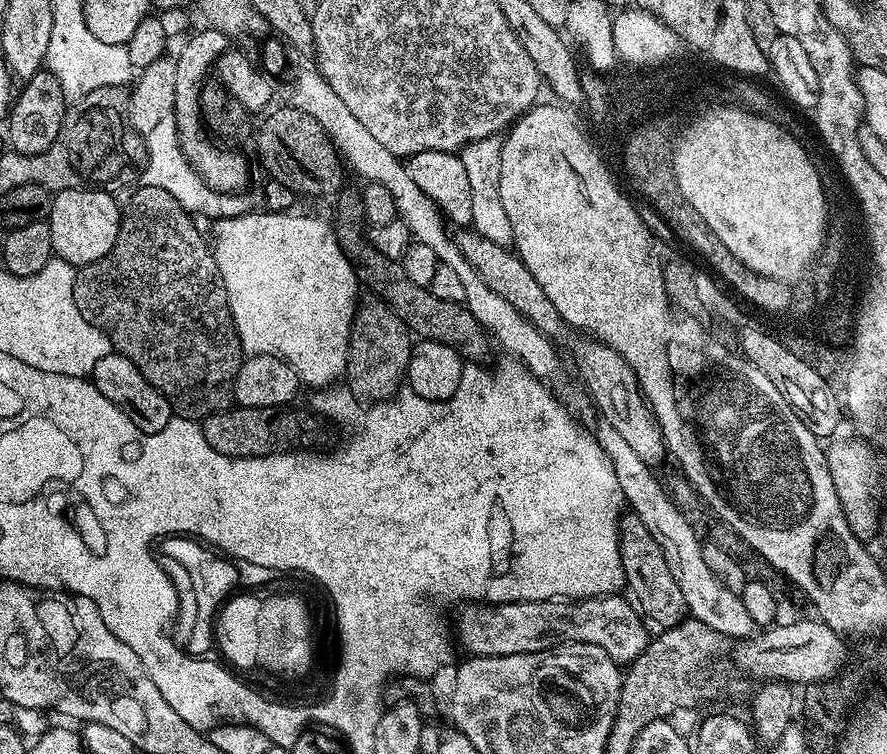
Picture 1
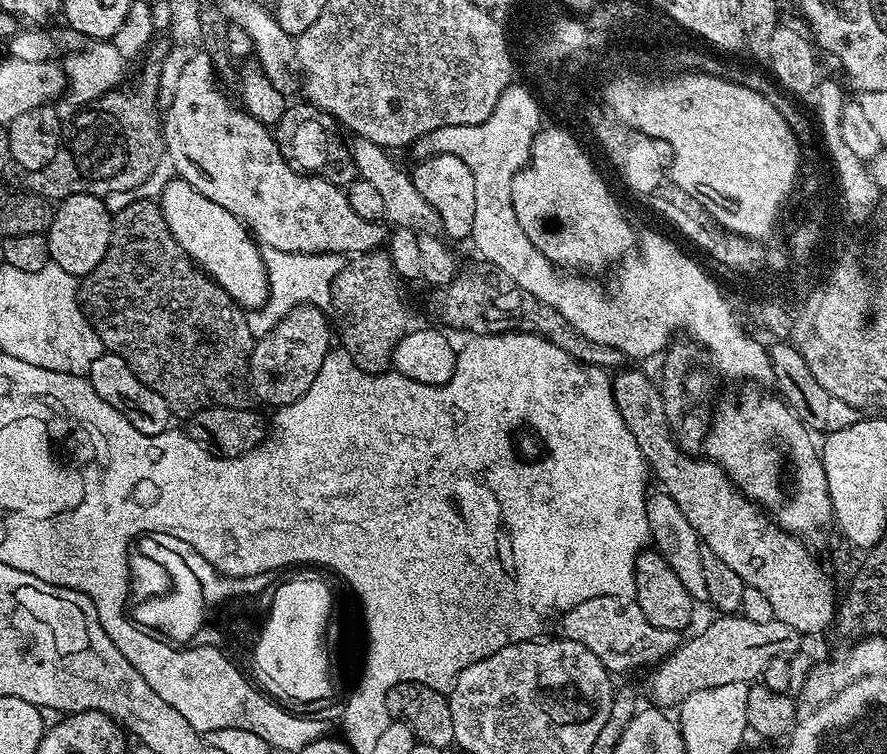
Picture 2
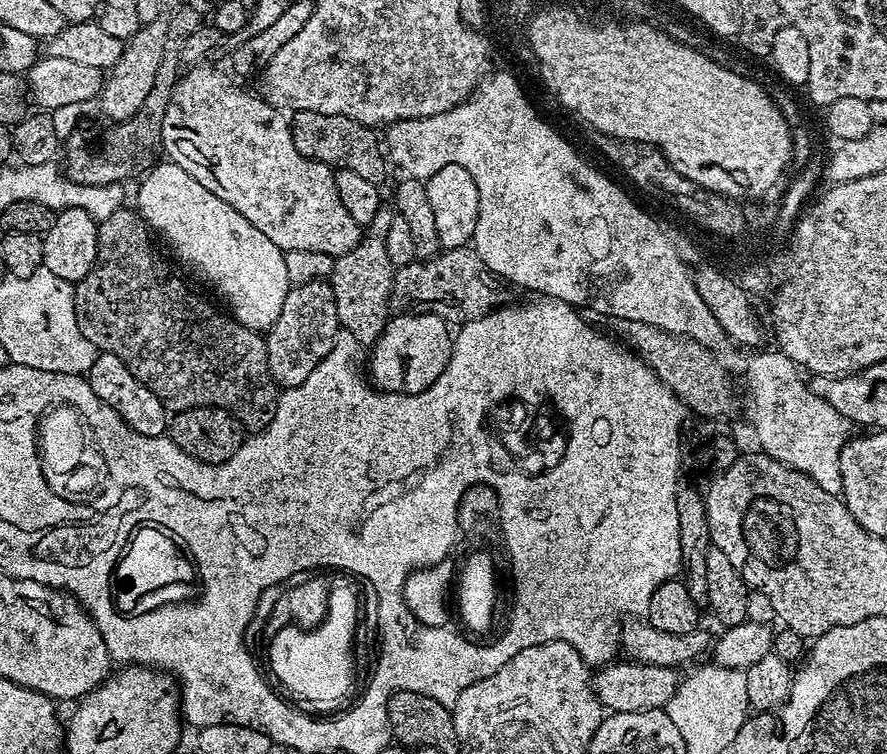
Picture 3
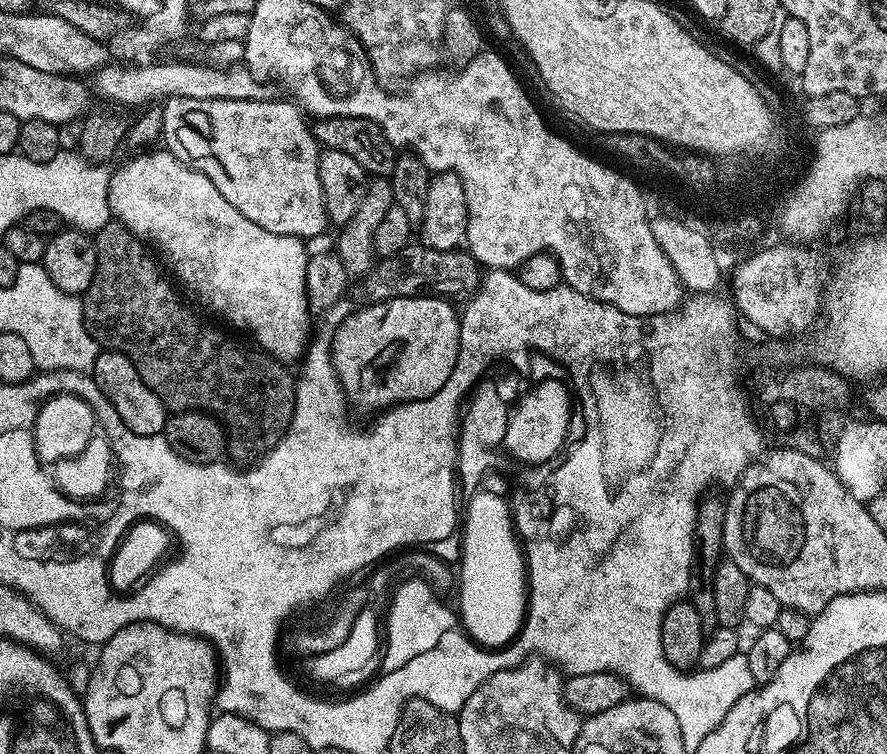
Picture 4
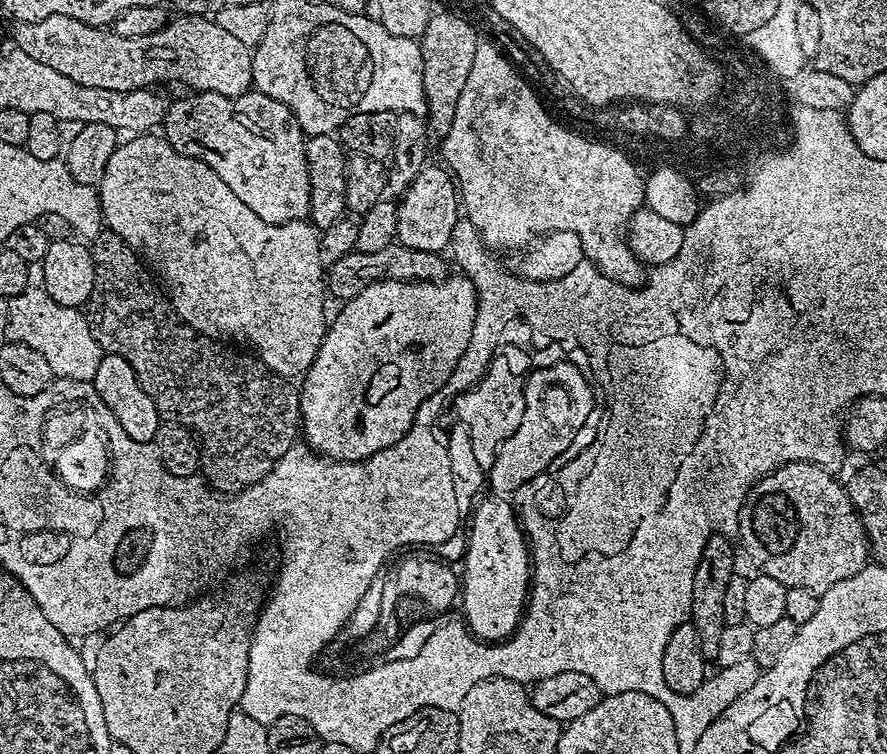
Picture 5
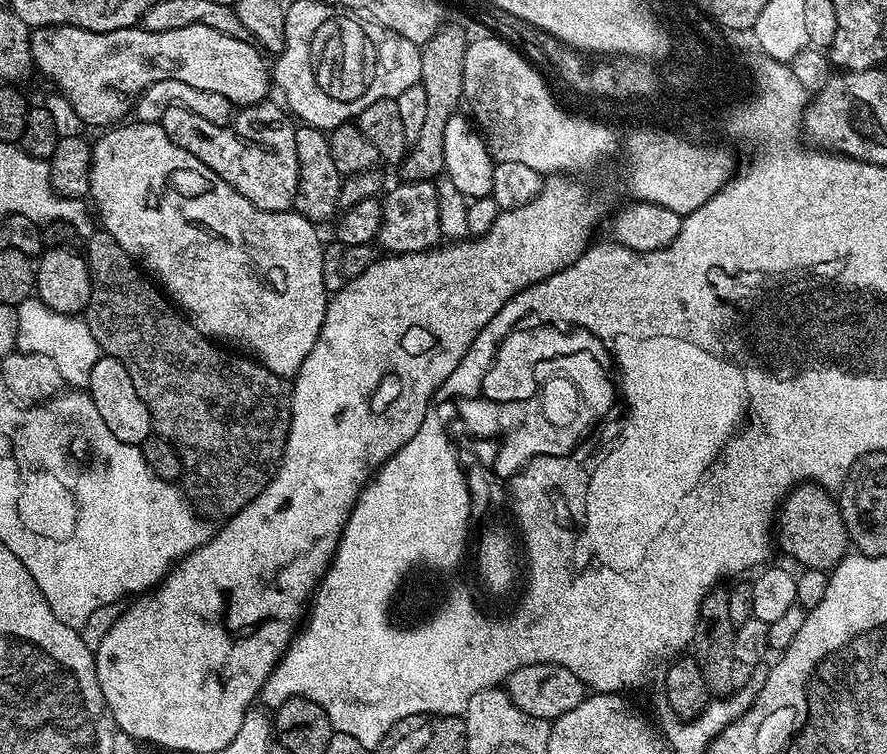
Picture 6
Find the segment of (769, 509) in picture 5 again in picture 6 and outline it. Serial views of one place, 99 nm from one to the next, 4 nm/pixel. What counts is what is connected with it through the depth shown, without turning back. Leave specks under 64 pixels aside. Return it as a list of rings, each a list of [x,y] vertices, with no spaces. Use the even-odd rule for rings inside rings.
[[[805,482],[796,485],[784,497],[778,509],[778,548],[781,548],[790,559],[797,560],[801,564],[799,566],[801,569],[831,570],[835,568],[850,548],[848,531],[840,513],[837,497],[829,489],[822,488],[818,484]]]

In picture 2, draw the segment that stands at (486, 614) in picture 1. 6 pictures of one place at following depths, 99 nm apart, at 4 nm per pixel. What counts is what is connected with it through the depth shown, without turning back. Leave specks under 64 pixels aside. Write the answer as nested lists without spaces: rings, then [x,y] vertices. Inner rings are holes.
[[[590,598],[589,601],[582,602],[563,613],[559,620],[559,635],[565,640],[573,640],[586,646],[586,650],[590,650],[590,654],[595,654],[598,662],[602,662],[602,666],[606,666],[612,674],[655,666],[682,643],[681,633],[652,626],[632,598]]]

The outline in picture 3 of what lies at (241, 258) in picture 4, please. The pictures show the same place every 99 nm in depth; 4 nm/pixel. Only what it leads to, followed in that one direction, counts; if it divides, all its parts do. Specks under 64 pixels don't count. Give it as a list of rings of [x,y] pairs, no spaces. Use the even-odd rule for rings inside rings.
[[[171,162],[157,163],[156,167],[143,173],[140,182],[134,204],[149,229],[156,234],[161,232],[176,247],[177,254],[228,303],[227,311],[238,323],[258,333],[267,333],[277,322],[290,289],[288,256],[285,252],[274,246],[274,242],[270,242],[270,238],[266,238],[258,226],[246,222],[246,218],[242,218],[234,206],[222,202],[218,194],[210,194],[210,190],[206,190],[198,178],[190,178],[182,166]]]

